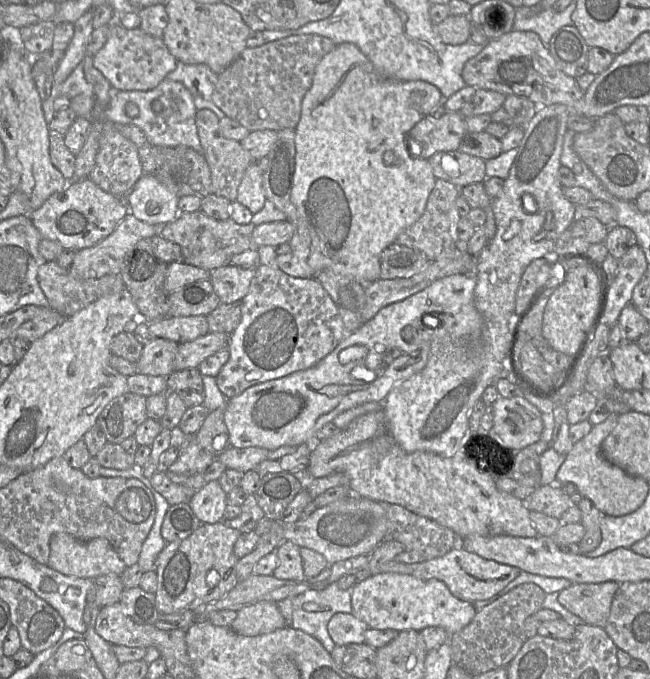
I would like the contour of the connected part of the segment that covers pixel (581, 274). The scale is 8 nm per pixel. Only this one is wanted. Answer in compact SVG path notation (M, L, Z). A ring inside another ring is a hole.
M580 264L568 270L564 282L548 298L542 318L542 336L550 349L560 353L560 356L570 357L568 364L574 360L580 343L594 323L598 295L597 276L590 267Z

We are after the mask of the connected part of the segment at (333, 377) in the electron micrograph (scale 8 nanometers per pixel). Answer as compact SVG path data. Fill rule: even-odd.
M472 274L438 279L422 291L380 309L356 331L347 333L336 348L313 367L253 385L227 399L224 420L232 447L262 447L273 451L286 445L314 443L317 431L341 413L365 403L383 404L394 386L427 364L431 342L414 338L410 326L447 331L455 344L477 342L482 335L484 319L475 307L475 286ZM355 345L367 348L365 359L342 365L340 353ZM356 365L364 365L376 374L376 378L370 383L353 379L350 371Z

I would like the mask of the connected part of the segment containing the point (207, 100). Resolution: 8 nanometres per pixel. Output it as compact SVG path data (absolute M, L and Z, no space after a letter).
M177 62L176 68L168 73L166 79L182 83L192 94L197 110L209 109L219 119L226 115L212 102L212 94L218 75L205 64L185 64Z

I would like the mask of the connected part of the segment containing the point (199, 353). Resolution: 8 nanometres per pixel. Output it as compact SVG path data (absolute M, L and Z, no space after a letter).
M208 332L193 341L179 344L174 369L198 368L206 358L228 349L229 336L225 333Z

